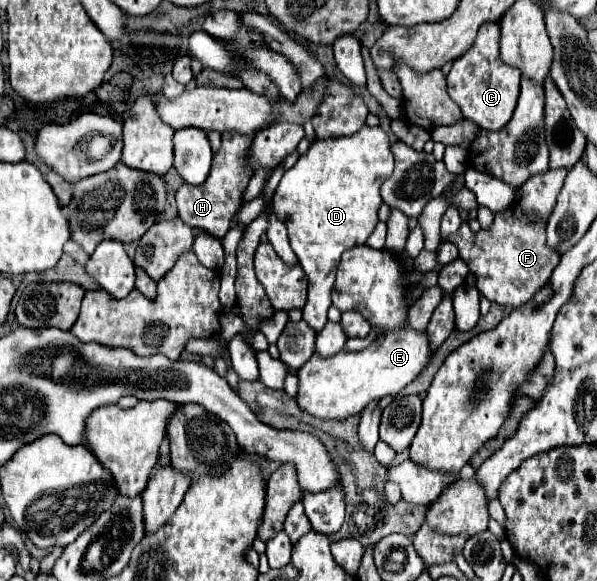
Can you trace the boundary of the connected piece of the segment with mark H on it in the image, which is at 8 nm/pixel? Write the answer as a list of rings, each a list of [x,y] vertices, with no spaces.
[[[223,132],[221,134],[221,148],[213,156],[213,166],[207,176],[207,180],[199,186],[183,184],[177,190],[177,206],[179,206],[179,218],[189,224],[191,228],[201,228],[213,238],[223,238],[231,228],[231,218],[243,204],[243,194],[249,186],[249,178],[255,174],[253,166],[245,160],[249,152],[249,144],[253,142],[257,132],[251,134],[239,134],[239,132]]]

